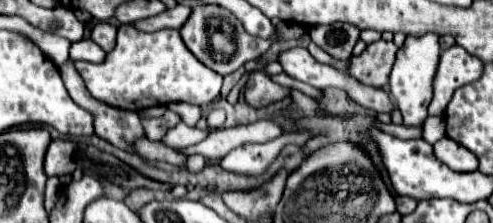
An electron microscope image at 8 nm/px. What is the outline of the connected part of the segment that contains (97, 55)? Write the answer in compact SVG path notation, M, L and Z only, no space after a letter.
M81 39L77 43L71 45L71 59L73 61L93 61L93 63L101 63L105 59L105 51L95 45L91 39Z

